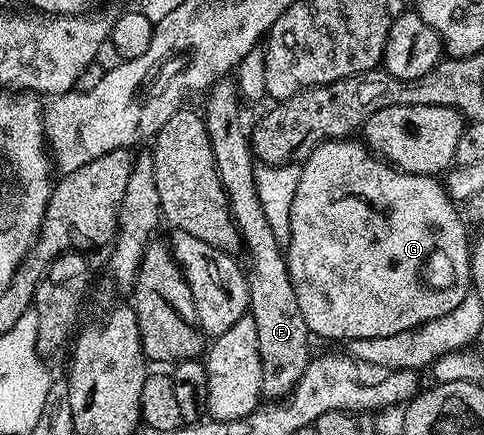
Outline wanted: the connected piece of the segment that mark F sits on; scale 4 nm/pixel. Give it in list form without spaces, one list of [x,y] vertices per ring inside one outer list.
[[[221,79],[215,81],[207,90],[208,102],[202,108],[202,116],[206,123],[206,131],[210,135],[210,147],[214,151],[214,163],[218,167],[218,175],[224,184],[228,196],[228,206],[232,212],[232,222],[240,232],[243,248],[248,248],[248,265],[246,261],[246,276],[248,278],[248,313],[254,319],[256,342],[258,343],[258,359],[262,363],[262,394],[268,399],[283,399],[291,393],[292,388],[302,379],[310,360],[308,340],[310,334],[306,327],[306,319],[302,319],[302,311],[298,308],[298,295],[294,295],[292,280],[288,274],[288,258],[285,250],[274,239],[270,225],[266,223],[264,208],[258,199],[256,190],[256,172],[254,170],[254,154],[250,146],[250,137],[244,133],[244,125],[240,122],[240,105],[242,98],[236,88],[235,80]]]

